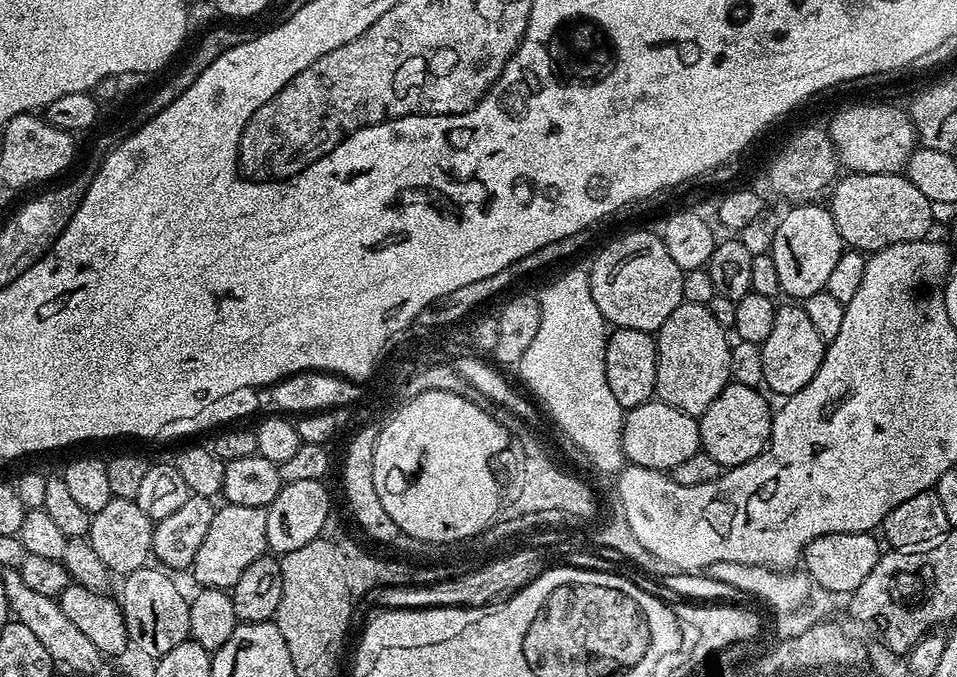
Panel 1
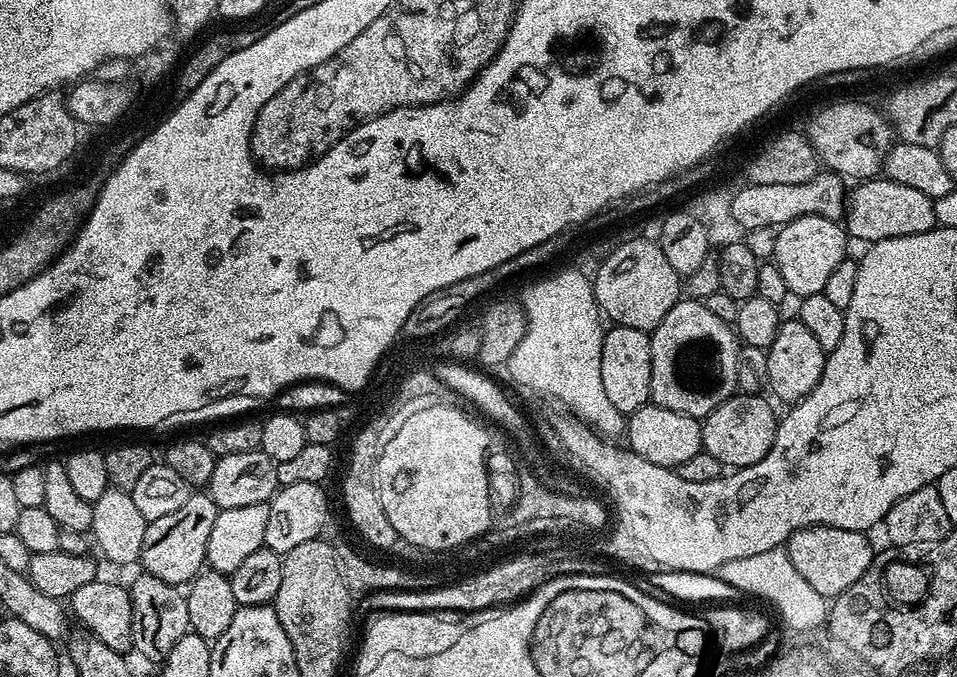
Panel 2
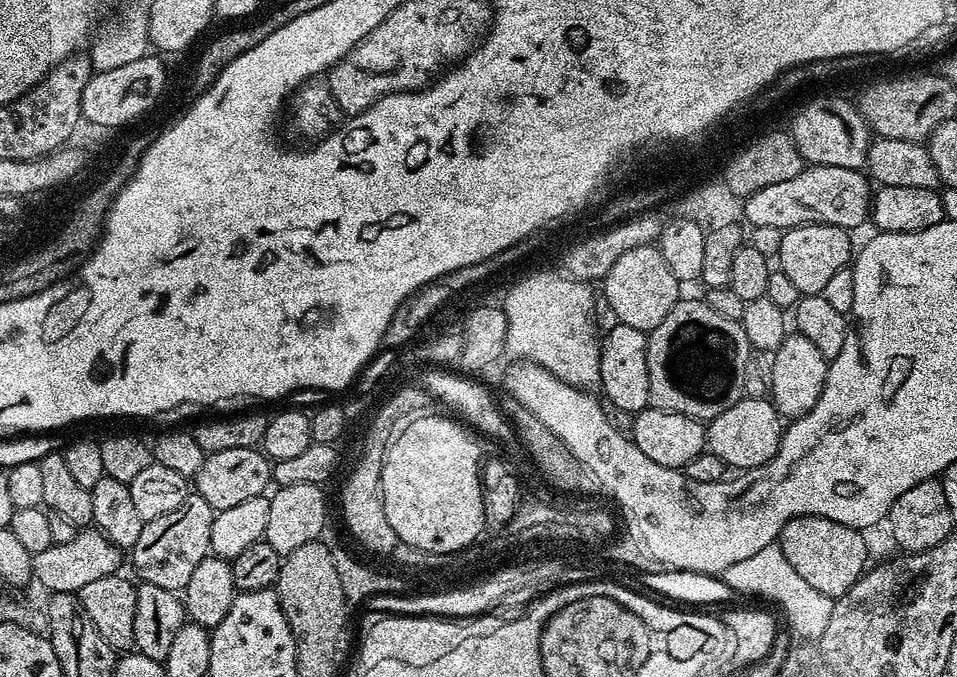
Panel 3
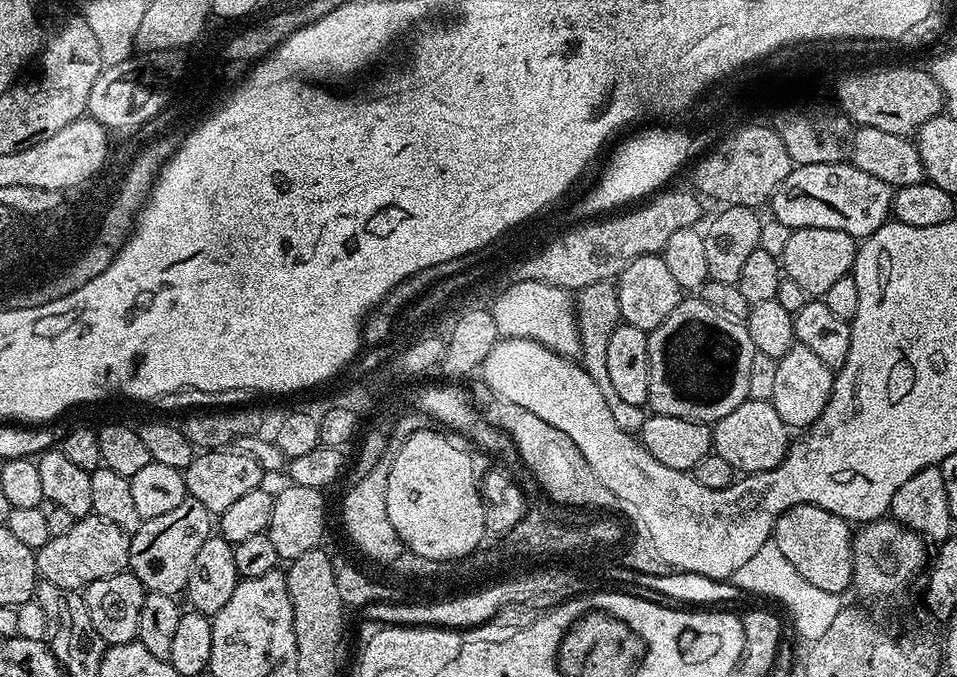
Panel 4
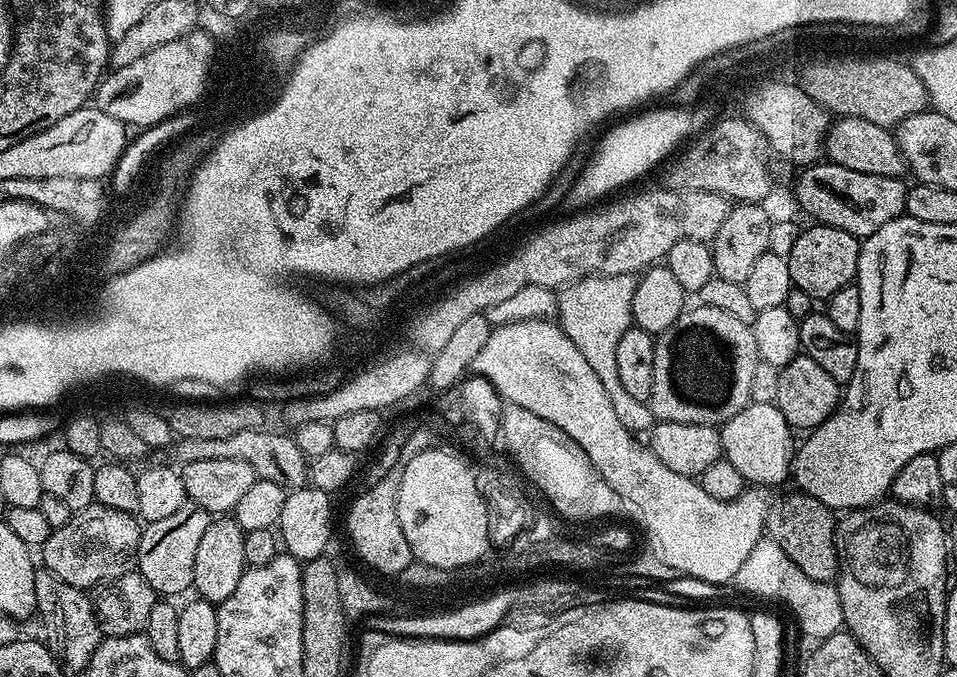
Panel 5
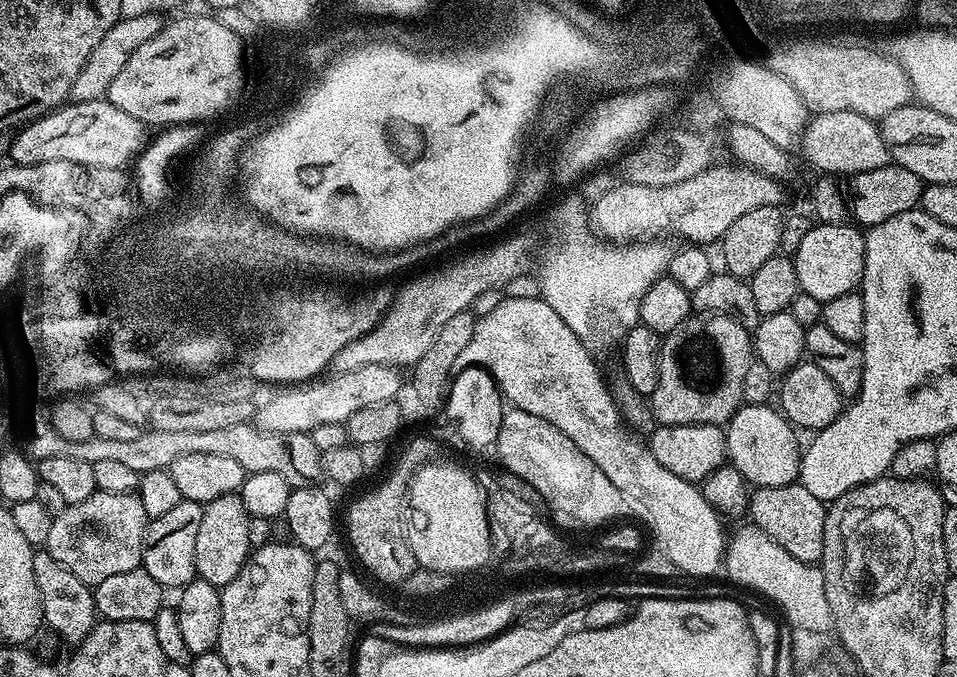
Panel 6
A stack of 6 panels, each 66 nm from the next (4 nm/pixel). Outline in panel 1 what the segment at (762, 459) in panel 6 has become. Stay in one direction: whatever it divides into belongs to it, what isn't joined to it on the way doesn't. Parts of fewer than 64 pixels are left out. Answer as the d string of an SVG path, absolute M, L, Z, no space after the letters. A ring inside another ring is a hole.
M730 382L706 406L706 410L700 415L700 447L714 462L718 462L721 469L737 468L762 454L768 447L768 440L772 436L773 405L768 405L769 397L760 388L742 386Z

